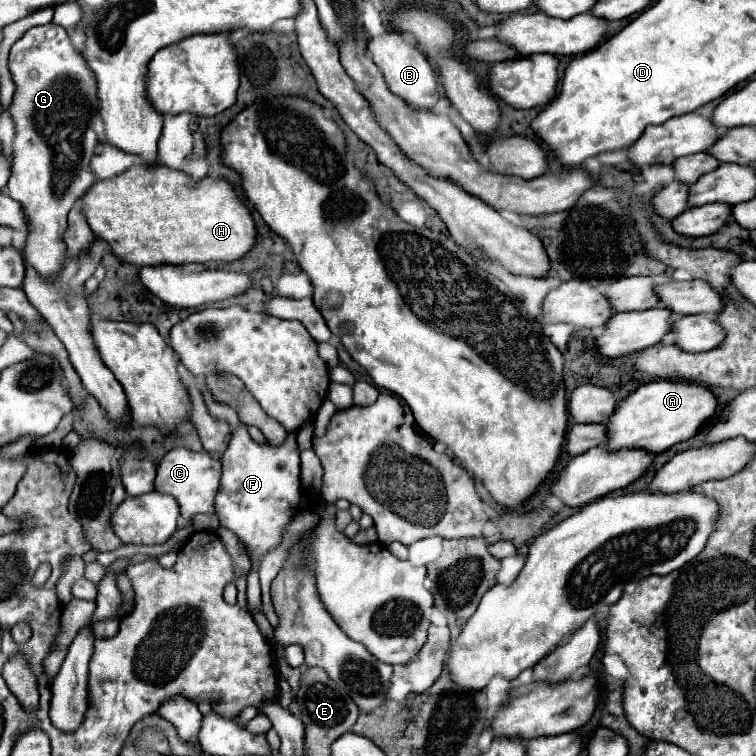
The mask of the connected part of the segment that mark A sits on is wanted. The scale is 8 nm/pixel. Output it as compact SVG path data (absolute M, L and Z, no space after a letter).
M650 381L630 393L612 413L608 421L608 445L606 449L646 449L650 453L662 453L680 441L692 439L698 429L714 415L718 407L716 395L700 385L686 381Z

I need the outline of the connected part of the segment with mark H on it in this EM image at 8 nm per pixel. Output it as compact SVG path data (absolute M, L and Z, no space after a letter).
M132 165L110 181L94 183L82 197L82 211L90 229L112 247L112 253L122 261L138 267L160 263L230 263L242 259L256 245L256 225L250 209L242 203L226 177L206 175L204 179L194 179L188 173L170 169L166 165Z

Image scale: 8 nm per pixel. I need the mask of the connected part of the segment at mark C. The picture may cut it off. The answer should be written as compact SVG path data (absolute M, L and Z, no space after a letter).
M176 447L170 449L162 461L158 463L158 471L156 471L156 491L158 493L168 493L172 495L178 505L180 505L180 513L186 521L190 521L194 515L206 513L212 515L214 513L214 497L220 489L220 461L210 459L210 455L206 451L196 453L184 447Z

